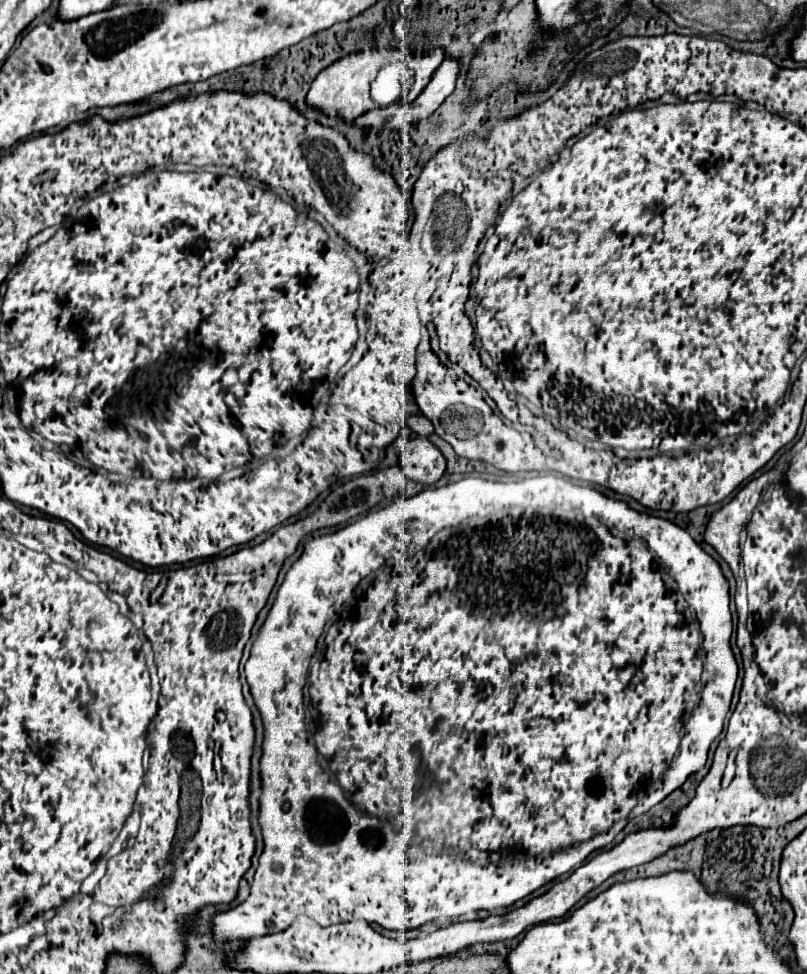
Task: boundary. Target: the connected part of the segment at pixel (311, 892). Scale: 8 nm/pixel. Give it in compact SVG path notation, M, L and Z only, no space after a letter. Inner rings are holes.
M552 473L546 475L538 475L538 477L530 477L530 479L522 479L522 481L512 481L512 483L496 483L496 481L486 481L480 477L464 477L456 483L448 483L442 487L434 487L434 489L424 489L414 497L398 497L396 501L392 501L388 507L368 513L366 517L356 519L354 523L328 533L328 535L320 535L312 541L306 543L302 557L290 567L290 571L286 573L276 601L256 637L256 641L252 643L252 651L250 651L250 659L244 667L246 673L246 681L250 685L252 697L256 707L260 709L262 721L264 721L264 745L262 745L262 759L260 759L260 775L262 775L262 795L260 795L260 825L262 825L262 837L264 837L264 853L260 855L260 867L254 873L254 881L250 887L250 897L240 903L234 909L216 913L212 917L212 941L216 945L222 943L230 943L230 941L248 941L252 937L262 937L262 935L272 935L278 933L282 929L286 929L298 915L306 915L310 917L314 923L318 925L332 925L338 921L368 921L368 923L378 923L384 929L394 931L410 931L410 929L418 929L424 923L436 921L436 923L444 923L466 915L466 913L476 913L476 911L496 911L502 907L512 907L518 899L534 893L536 889L540 889L542 885L546 885L548 881L554 881L556 877L578 869L586 857L596 851L602 849L606 845L610 845L614 841L614 837L626 827L630 813L640 805L644 807L644 813L650 811L656 803L660 803L664 797L668 797L672 791L676 791L678 787L684 785L684 781L700 771L706 765L706 757L710 749L710 743L722 733L722 723L724 717L730 709L730 701L732 701L732 693L734 693L734 685L736 685L736 677L738 677L738 665L736 659L732 655L730 649L730 633L732 633L732 617L730 617L730 609L728 609L730 597L728 597L728 581L722 575L720 565L690 537L690 533L686 533L682 527L674 525L668 519L660 519L660 517L652 517L646 513L638 513L634 509L628 509L628 505L624 505L622 501L614 501L590 487L580 487L576 483L570 483L562 477L554 477ZM596 571L602 573L602 579L596 579ZM346 609L346 613L342 613L342 619L338 619L330 627L324 629L324 625L340 611ZM704 639L706 639L706 685L702 683L702 669L704 669ZM353 661L358 661L358 675L354 671L356 665ZM308 679L308 709L304 707L304 689ZM426 775L434 777L436 781L436 789L434 787L424 787L422 789L422 781L426 779Z

